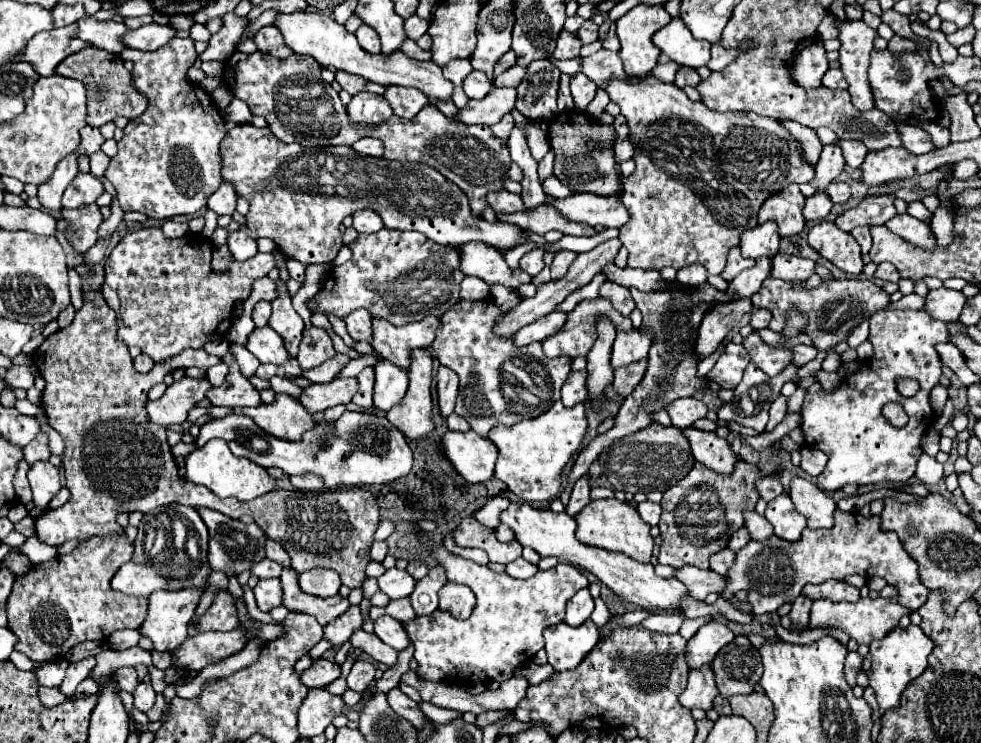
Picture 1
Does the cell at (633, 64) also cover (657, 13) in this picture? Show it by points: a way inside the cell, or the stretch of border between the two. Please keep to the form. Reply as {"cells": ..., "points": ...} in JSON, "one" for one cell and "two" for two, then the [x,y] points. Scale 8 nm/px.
{"cells":"one","points":[[641,37]]}

